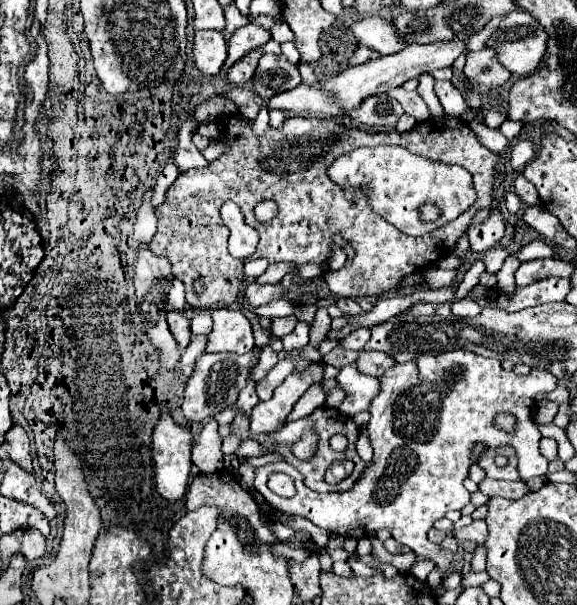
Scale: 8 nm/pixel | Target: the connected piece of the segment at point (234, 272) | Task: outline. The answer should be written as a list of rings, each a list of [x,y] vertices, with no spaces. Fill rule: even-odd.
[[[242,116],[219,117],[215,123],[219,127],[217,139],[227,145],[227,151],[207,167],[189,169],[177,177],[167,191],[165,203],[155,211],[159,225],[149,243],[149,249],[157,257],[167,257],[171,261],[173,279],[185,283],[185,301],[193,309],[205,309],[215,303],[231,305],[237,301],[245,285],[245,259],[235,259],[227,251],[229,229],[221,223],[219,215],[225,201],[235,201],[245,215],[245,223],[257,229],[259,245],[253,257],[265,257],[269,263],[325,263],[331,255],[331,235],[339,234],[349,241],[355,249],[355,257],[339,271],[325,271],[325,283],[337,297],[381,295],[405,275],[419,273],[433,263],[439,263],[453,253],[455,241],[469,227],[475,211],[491,205],[497,155],[477,141],[467,123],[455,117],[453,127],[451,117],[435,117],[435,123],[433,119],[427,119],[421,127],[413,127],[405,135],[399,135],[395,129],[385,133],[365,133],[337,125],[333,119],[305,117],[287,117],[283,127],[267,127],[267,131],[259,136],[251,129],[253,120]],[[363,145],[405,145],[417,155],[461,165],[473,175],[477,199],[465,213],[445,227],[425,237],[409,237],[373,213],[361,191],[345,191],[327,177],[327,169],[337,157]],[[263,199],[277,203],[277,215],[267,223],[257,221],[253,213],[255,205]],[[195,279],[205,283],[201,295],[193,293]]]

